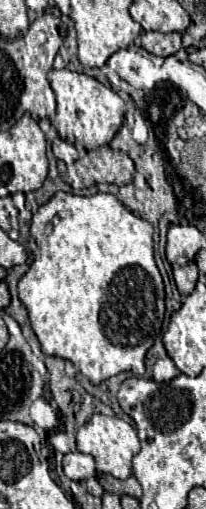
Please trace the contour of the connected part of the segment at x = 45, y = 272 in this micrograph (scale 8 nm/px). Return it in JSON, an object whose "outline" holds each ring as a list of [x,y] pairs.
{"outline":[[[58,191],[54,197],[50,197],[48,203],[40,205],[38,211],[34,213],[32,223],[30,223],[30,235],[34,237],[34,241],[38,245],[38,251],[33,253],[34,260],[30,269],[18,281],[18,293],[20,293],[20,301],[28,309],[30,323],[32,323],[32,329],[34,329],[34,333],[36,333],[40,345],[42,345],[42,351],[46,355],[56,355],[56,357],[72,361],[80,369],[80,373],[84,377],[88,377],[94,385],[98,385],[98,383],[106,381],[108,377],[114,377],[122,371],[142,375],[144,373],[144,355],[152,347],[154,339],[162,333],[162,321],[164,321],[164,285],[162,285],[162,277],[160,277],[160,271],[158,271],[156,261],[154,261],[152,225],[148,221],[140,219],[138,215],[134,215],[128,207],[124,207],[110,193],[96,193],[96,195],[82,197],[82,195],[72,195],[72,193]]]}

